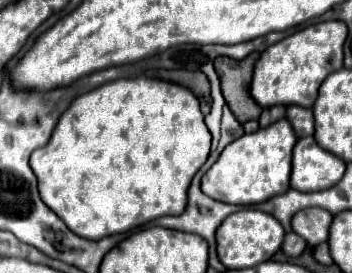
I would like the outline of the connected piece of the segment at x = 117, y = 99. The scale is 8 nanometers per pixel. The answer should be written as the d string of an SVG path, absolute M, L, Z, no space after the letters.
M149 77L117 79L117 81L105 83L93 91L83 93L77 99L73 99L71 107L59 117L49 143L45 147L33 151L31 169L37 175L39 195L41 195L43 203L47 207L51 207L75 235L85 237L85 239L101 239L101 237L107 237L113 233L125 233L125 231L135 229L135 227L139 227L155 217L161 217L161 215L181 215L181 211L185 209L185 187L189 187L193 175L207 161L209 149L211 149L211 133L203 121L203 113L199 109L197 97L187 87L181 87L177 83L169 83L163 79L149 79Z

